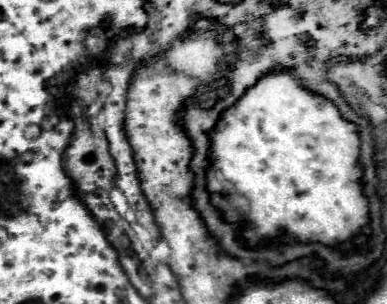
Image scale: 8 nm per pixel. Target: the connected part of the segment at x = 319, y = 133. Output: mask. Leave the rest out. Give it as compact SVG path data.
M278 71L258 79L256 87L248 89L234 107L222 113L210 137L214 141L214 163L208 169L208 191L212 203L224 211L228 221L244 219L248 223L244 239L250 245L282 235L284 239L278 239L280 243L300 239L338 245L358 233L370 233L368 199L362 195L362 171L356 165L360 153L356 125L344 121L340 111L328 99L308 93L290 71Z

